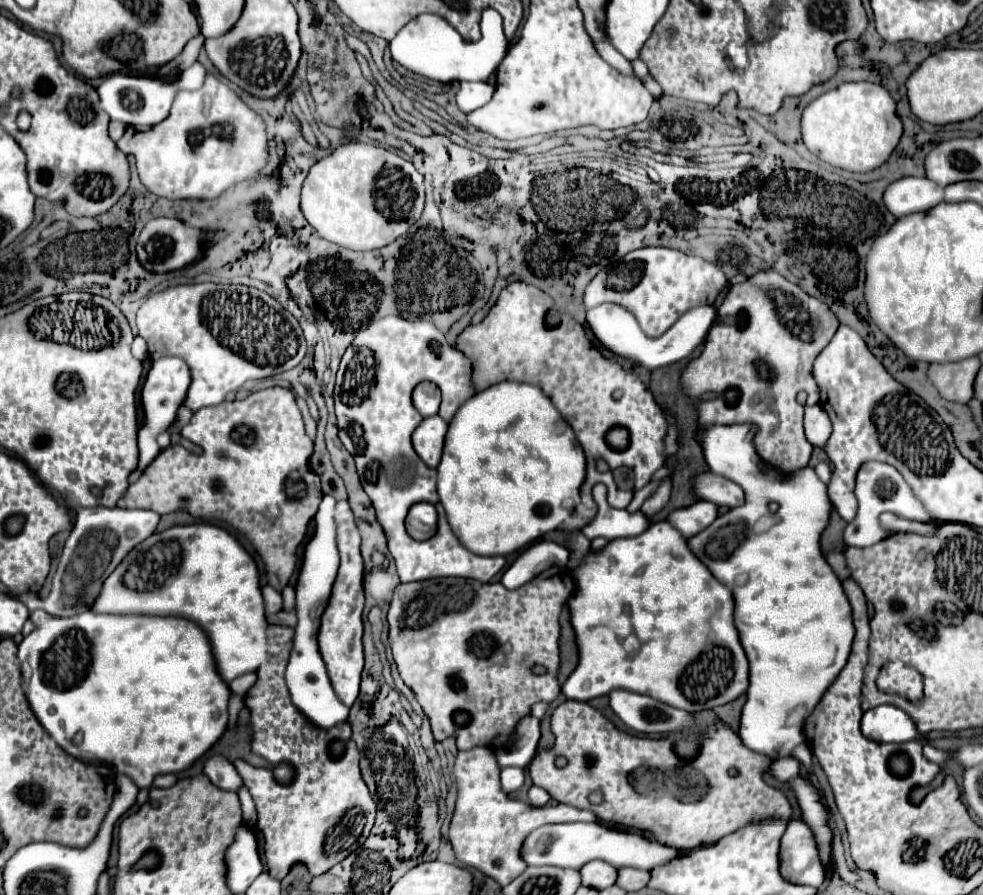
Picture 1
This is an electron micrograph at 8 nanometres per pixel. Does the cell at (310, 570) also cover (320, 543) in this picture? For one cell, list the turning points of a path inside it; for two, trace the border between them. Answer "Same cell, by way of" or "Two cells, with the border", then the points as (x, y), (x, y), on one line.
Same cell, by way of (315, 557)

